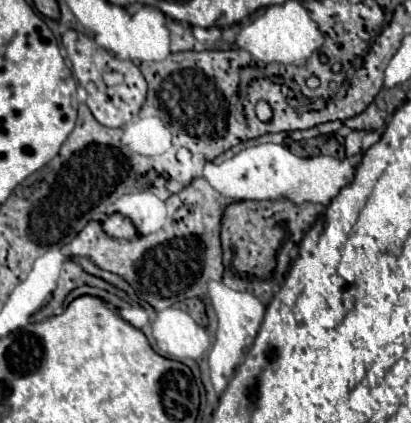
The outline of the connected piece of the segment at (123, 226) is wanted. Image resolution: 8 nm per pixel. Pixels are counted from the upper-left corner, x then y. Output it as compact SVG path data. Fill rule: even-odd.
M108 215L102 221L102 229L106 231L106 235L114 237L114 239L136 239L138 231L134 231L134 225L130 223L130 219L126 219L124 215Z

